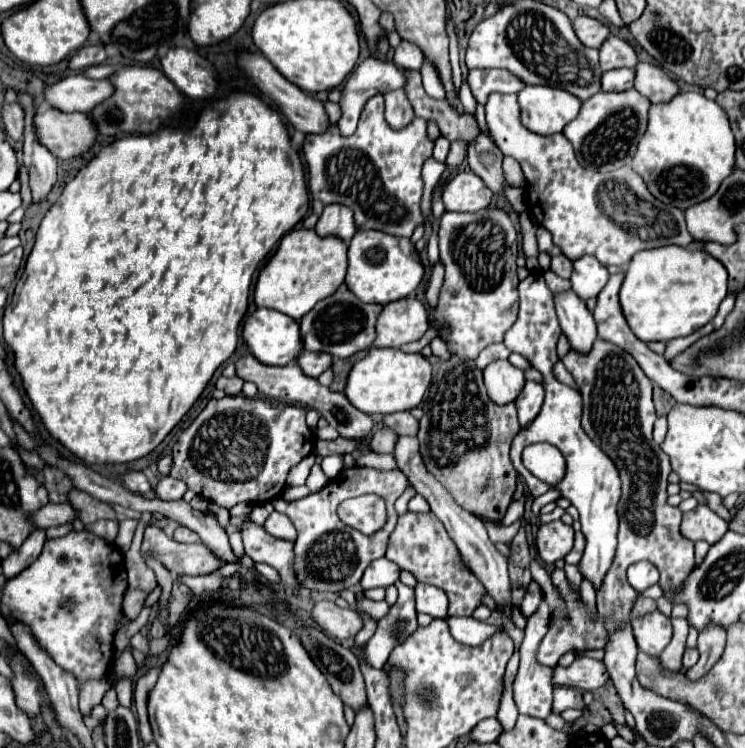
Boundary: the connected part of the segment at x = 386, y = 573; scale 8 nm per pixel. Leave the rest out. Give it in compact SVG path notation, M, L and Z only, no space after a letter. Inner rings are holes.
M382 557L368 565L360 585L364 591L372 589L372 587L390 587L398 581L398 577L400 577L400 567L394 565L392 561L388 561L386 557Z

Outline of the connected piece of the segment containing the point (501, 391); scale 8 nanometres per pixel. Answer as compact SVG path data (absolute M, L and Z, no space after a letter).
M492 361L484 369L484 385L496 405L506 405L516 401L524 389L524 373L510 365L510 361Z

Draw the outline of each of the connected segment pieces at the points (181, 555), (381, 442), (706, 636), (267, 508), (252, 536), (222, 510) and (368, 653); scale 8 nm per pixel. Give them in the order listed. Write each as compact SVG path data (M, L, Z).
M146 525L142 555L154 555L172 573L178 573L178 575L208 575L218 571L224 565L224 561L218 561L218 557L210 553L208 545L202 545L202 543L182 545L170 539L156 525Z
M382 427L380 431L376 431L376 433L372 435L370 449L372 449L374 453L392 453L396 441L398 441L398 433L394 433L394 429Z
M710 625L710 629L702 629L702 633L698 635L700 659L692 669L686 671L686 675L690 679L698 679L706 671L710 671L714 661L720 659L722 651L724 651L724 643L726 643L726 631L718 629L718 625Z
M260 503L260 505L254 505L250 517L252 517L252 521L256 521L256 523L264 523L266 517L268 517L272 511L274 511L272 503Z
M248 519L240 527L240 535L244 541L246 555L252 561L256 561L256 563L262 561L266 565L272 565L282 575L284 585L290 585L290 587L302 591L302 587L298 585L298 581L294 577L294 569L292 569L294 543L282 541L278 537L270 537L270 533L266 533L262 529L262 525L256 525Z
M210 503L208 505L208 511L216 517L216 521L218 523L222 523L224 527L228 527L228 519L230 519L230 513L228 513L228 509L226 507L222 507L222 505L216 505L216 503Z
M400 581L396 583L396 589L398 589L398 601L390 607L386 617L378 619L378 627L376 627L370 643L362 651L356 651L352 647L352 653L358 659L366 659L376 669L382 669L388 655L392 653L392 649L398 643L402 643L406 637L410 637L410 633L414 633L414 629L418 629L416 607L414 607L414 589L406 587Z

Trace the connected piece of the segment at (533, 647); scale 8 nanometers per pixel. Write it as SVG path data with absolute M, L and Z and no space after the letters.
M542 599L542 605L538 607L538 611L528 617L528 625L524 631L526 635L524 635L524 641L520 645L520 669L518 669L518 675L514 681L514 701L516 701L518 713L538 717L538 719L546 719L550 715L552 689L554 689L554 685L550 685L550 677L554 677L554 673L552 673L554 669L546 667L546 665L538 665L538 659L536 659L538 645L548 631L548 617L550 617L550 607L548 607L546 599Z

